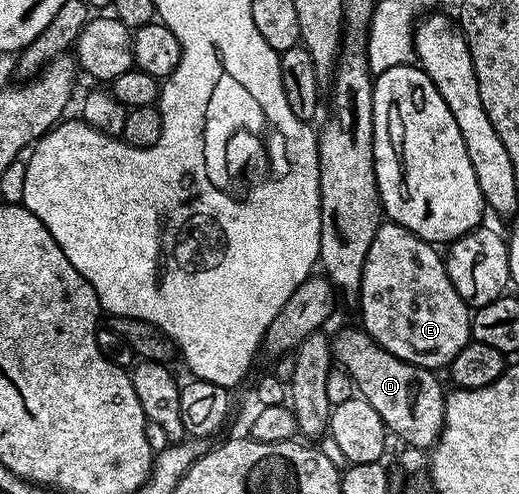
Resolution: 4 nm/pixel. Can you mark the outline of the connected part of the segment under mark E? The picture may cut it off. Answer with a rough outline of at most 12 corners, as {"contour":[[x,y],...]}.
{"contour":[[384,223],[362,268],[361,328],[445,370],[472,310],[443,254]]}

